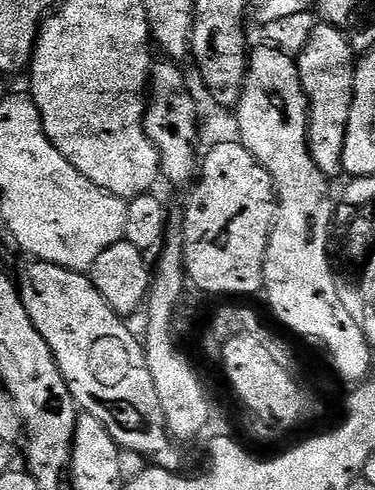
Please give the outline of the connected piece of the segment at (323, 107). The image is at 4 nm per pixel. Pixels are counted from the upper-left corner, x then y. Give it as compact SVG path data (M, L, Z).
M319 22L308 43L296 55L300 81L310 103L310 156L327 177L343 174L342 162L348 133L348 113L354 104L356 52L350 38L331 23Z

